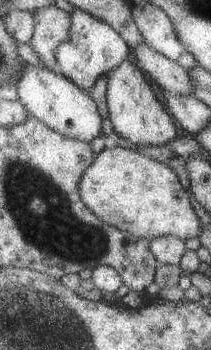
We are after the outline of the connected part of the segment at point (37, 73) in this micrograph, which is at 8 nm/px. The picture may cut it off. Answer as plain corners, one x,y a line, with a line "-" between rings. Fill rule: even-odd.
27,65
18,82
19,96
30,115
48,124
52,130
60,132
66,138
76,138
82,142
91,142
103,136
104,118
100,114
96,100
91,98
80,86
71,82
66,76
58,76
56,72
42,66

